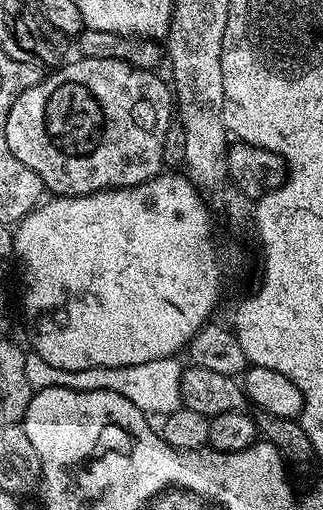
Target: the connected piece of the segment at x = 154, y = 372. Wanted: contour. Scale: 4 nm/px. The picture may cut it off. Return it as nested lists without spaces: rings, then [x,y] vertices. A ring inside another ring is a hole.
[[[36,354],[25,357],[25,369],[27,370],[27,382],[35,390],[43,388],[70,388],[80,392],[91,390],[107,390],[115,394],[123,394],[127,402],[135,405],[140,412],[153,418],[164,418],[176,412],[182,407],[181,403],[181,374],[183,364],[177,358],[159,358],[151,362],[143,362],[135,366],[123,366],[122,368],[92,368],[91,370],[59,370]]]

